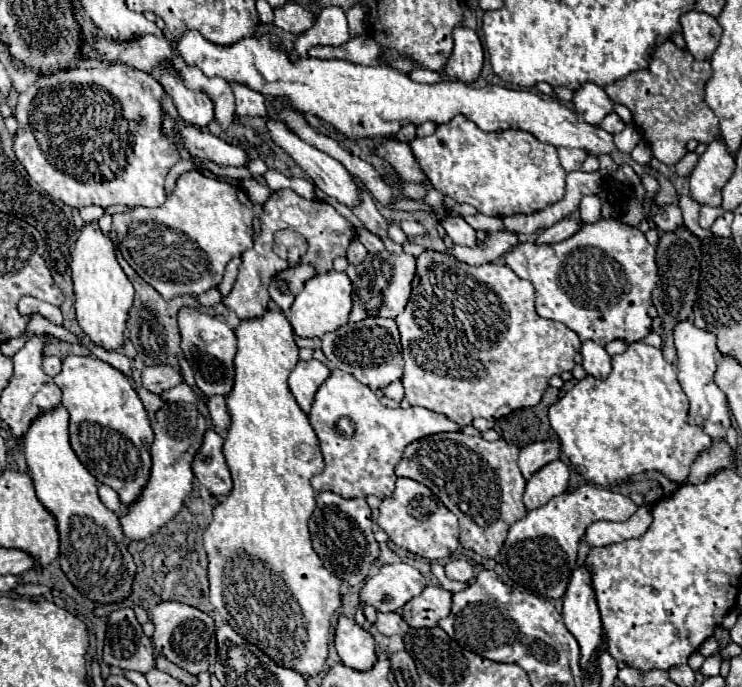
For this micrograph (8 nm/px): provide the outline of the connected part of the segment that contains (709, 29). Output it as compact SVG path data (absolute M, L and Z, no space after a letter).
M691 10L681 16L681 28L687 50L695 56L695 60L711 58L711 54L719 46L723 32L719 22L711 14Z

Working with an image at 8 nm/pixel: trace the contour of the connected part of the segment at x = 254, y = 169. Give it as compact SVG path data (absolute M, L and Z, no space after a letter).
M255 158L255 160L251 160L247 168L253 174L253 178L255 180L257 180L258 182L261 182L261 184L266 185L264 174L268 170L268 167L267 167L267 164L265 164L265 162L261 160L261 158Z

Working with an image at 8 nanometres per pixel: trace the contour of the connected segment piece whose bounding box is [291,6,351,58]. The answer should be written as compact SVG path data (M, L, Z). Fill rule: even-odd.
M337 6L323 8L321 14L317 16L313 28L297 38L295 48L291 50L291 58L307 56L307 50L311 46L315 46L315 44L343 46L345 42L349 42L349 38L351 36L349 36L345 12L341 8L337 8Z

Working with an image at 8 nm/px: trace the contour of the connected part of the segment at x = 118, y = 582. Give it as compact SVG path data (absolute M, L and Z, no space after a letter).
M59 404L51 412L41 412L23 436L23 454L41 504L55 514L61 534L61 570L73 586L95 602L123 600L133 584L135 564L123 542L119 518L105 508L97 496L97 480L83 468L69 444L67 408Z

